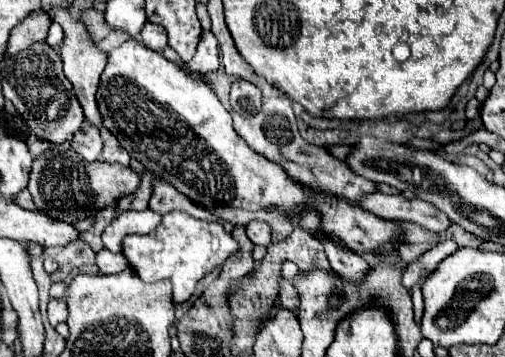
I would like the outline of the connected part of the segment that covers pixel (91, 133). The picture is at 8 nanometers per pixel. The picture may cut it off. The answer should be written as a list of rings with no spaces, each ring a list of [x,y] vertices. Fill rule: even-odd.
[[[83,125],[83,129],[79,129],[79,133],[75,133],[75,137],[71,139],[71,149],[87,161],[101,159],[101,147],[103,147],[103,135],[99,129],[91,125]]]

